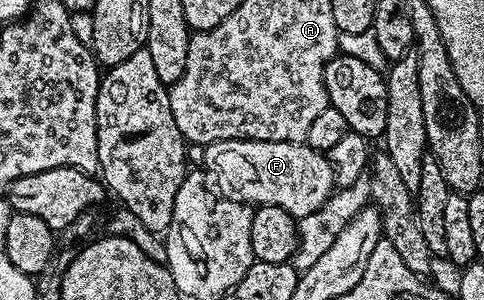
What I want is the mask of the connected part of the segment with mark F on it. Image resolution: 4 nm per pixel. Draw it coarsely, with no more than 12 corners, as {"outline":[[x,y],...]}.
{"outline":[[214,141],[202,168],[219,196],[296,219],[336,188],[301,141]]}

